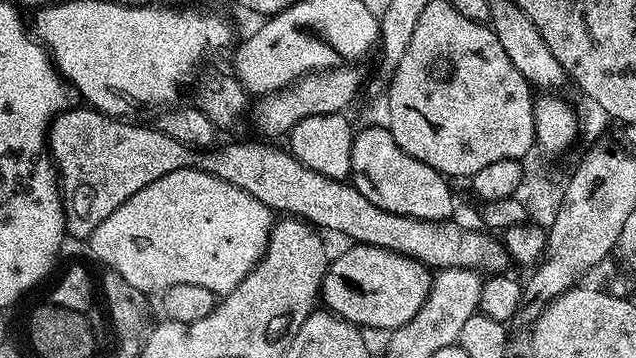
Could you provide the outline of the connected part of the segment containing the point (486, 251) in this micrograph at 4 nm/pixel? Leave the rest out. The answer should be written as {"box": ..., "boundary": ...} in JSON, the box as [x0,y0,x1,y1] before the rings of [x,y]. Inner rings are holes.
{"box":[48,107,511,275],"boundary":[[[71,107],[58,114],[48,134],[50,158],[58,171],[66,232],[78,241],[89,239],[116,207],[132,199],[136,191],[144,191],[148,183],[156,183],[156,179],[164,179],[172,171],[199,169],[232,183],[232,187],[240,187],[240,191],[248,191],[252,199],[260,199],[275,214],[300,217],[319,230],[343,233],[360,245],[391,249],[434,271],[476,269],[486,275],[498,275],[506,264],[511,264],[506,246],[497,236],[481,228],[465,229],[454,219],[422,221],[419,217],[384,211],[372,199],[364,199],[354,184],[328,179],[304,167],[293,153],[277,149],[274,146],[277,144],[234,141],[231,145],[200,150],[172,139],[172,135],[157,127],[149,129],[146,125],[133,125],[130,119],[110,117],[98,109],[81,108]]]}

